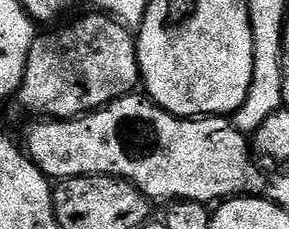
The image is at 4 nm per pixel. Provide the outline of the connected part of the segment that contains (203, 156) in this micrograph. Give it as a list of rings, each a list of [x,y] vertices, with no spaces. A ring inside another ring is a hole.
[[[142,93],[123,95],[101,111],[91,111],[76,119],[34,121],[26,135],[24,147],[34,164],[51,180],[61,181],[81,175],[114,175],[134,184],[151,201],[191,199],[210,205],[215,201],[241,196],[245,192],[242,190],[254,183],[251,144],[229,118],[179,119],[177,115],[169,115],[163,107]]]

